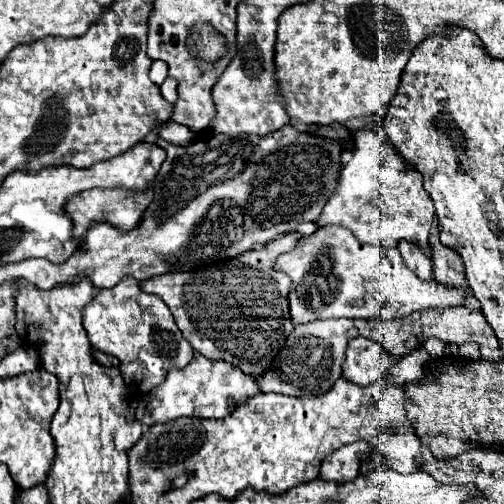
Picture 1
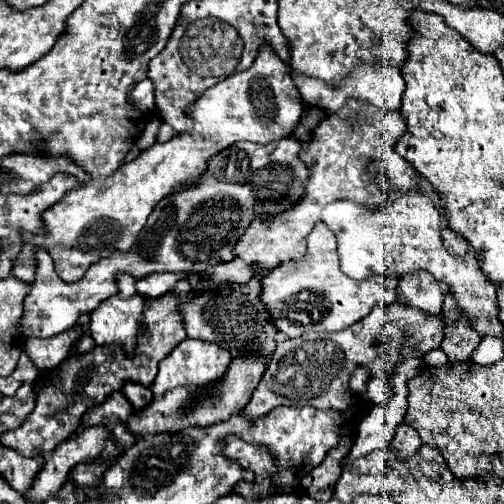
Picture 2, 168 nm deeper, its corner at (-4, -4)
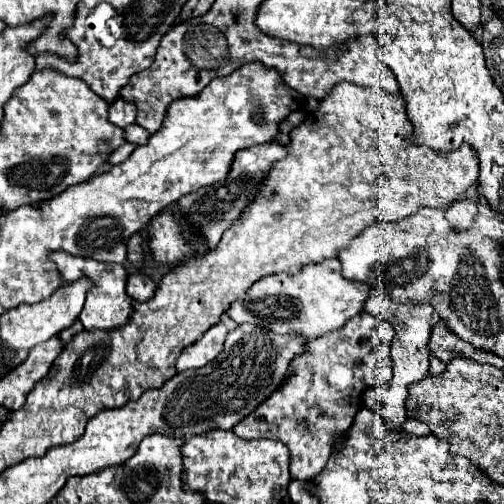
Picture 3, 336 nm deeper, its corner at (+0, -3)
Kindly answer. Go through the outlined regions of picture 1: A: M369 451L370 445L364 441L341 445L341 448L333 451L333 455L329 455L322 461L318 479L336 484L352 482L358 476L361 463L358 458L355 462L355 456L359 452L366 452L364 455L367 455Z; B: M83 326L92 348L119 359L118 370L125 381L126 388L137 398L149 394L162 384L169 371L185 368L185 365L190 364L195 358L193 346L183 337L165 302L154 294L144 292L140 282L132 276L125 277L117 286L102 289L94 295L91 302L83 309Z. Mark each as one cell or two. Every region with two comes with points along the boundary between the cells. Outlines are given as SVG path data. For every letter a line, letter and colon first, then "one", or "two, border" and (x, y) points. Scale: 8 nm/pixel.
A: one
B: one

